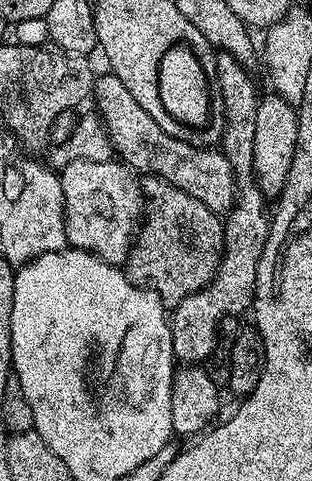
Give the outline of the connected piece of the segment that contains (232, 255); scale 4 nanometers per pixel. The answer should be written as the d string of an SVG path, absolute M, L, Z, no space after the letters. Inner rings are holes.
M216 52L217 79L221 87L221 99L223 100L223 111L221 114L221 152L229 159L229 167L235 172L235 203L230 213L226 214L223 221L223 258L219 261L219 270L215 278L201 291L181 299L179 305L174 306L170 314L171 338L173 339L173 351L176 362L179 363L203 363L212 356L217 349L217 338L219 337L219 324L227 317L243 315L243 312L252 308L255 300L255 284L257 283L257 263L261 263L261 251L265 251L267 234L269 232L266 224L259 225L259 212L263 209L265 198L259 192L256 185L253 167L253 127L257 124L257 107L261 96L260 90L255 90L255 83L251 79L248 66L237 63L233 55Z

